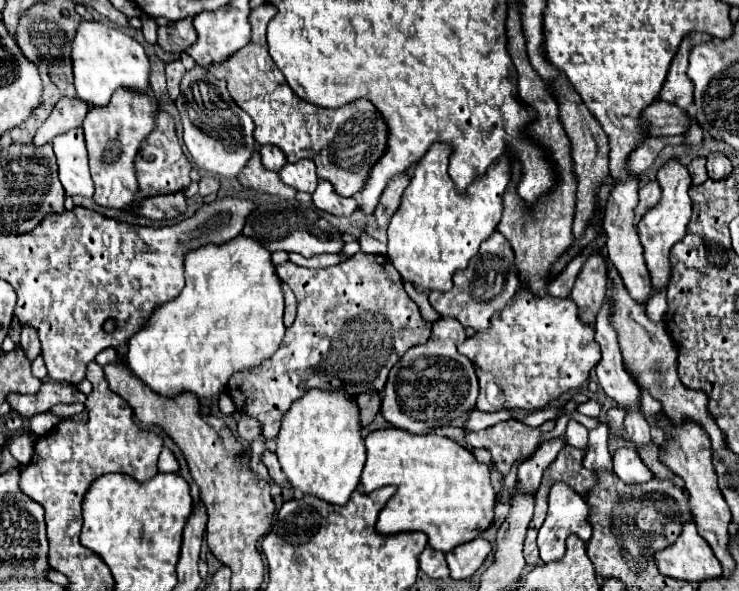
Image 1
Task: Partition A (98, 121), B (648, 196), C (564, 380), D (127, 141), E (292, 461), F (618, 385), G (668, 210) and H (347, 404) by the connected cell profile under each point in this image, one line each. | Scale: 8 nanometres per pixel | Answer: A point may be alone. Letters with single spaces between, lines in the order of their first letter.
A D
B
C
E H
F
G

